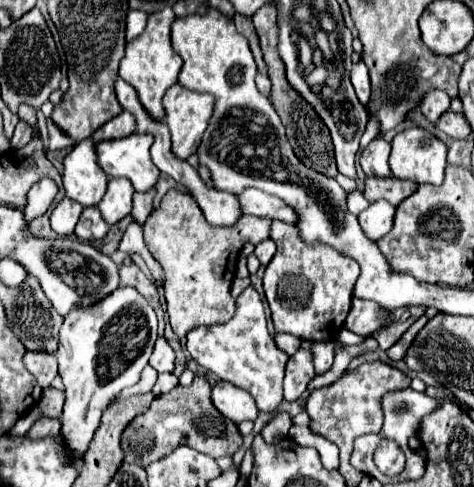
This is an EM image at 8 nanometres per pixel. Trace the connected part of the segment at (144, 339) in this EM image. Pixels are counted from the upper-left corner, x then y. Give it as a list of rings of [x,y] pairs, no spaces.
[[[121,287],[101,303],[79,307],[65,317],[59,337],[59,375],[65,385],[65,407],[61,441],[73,457],[65,457],[67,465],[81,465],[89,449],[103,409],[127,385],[139,381],[141,371],[149,363],[157,339],[157,317],[143,295],[131,287]]]

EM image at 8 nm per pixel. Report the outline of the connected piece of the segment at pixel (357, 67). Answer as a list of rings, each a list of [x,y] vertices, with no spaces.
[[[359,61],[359,63],[353,65],[353,69],[351,69],[351,83],[353,83],[355,91],[357,91],[359,101],[367,107],[369,97],[371,97],[371,81],[369,81],[367,65],[363,61]]]

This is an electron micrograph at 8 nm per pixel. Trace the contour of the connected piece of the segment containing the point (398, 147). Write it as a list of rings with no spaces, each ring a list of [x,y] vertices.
[[[411,127],[411,129],[397,133],[391,145],[393,149],[389,155],[389,167],[391,167],[393,177],[409,179],[415,183],[431,183],[431,185],[443,183],[445,167],[447,167],[447,145],[441,139],[437,139],[433,133],[421,127]]]

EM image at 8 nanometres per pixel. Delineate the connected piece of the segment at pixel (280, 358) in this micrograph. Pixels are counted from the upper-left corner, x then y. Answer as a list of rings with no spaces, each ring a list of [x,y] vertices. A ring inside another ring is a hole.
[[[249,285],[237,297],[237,313],[229,323],[213,327],[197,327],[185,337],[191,357],[219,379],[233,383],[253,395],[259,411],[275,413],[283,401],[283,375],[289,355],[281,351],[267,331],[267,317],[259,293]]]

